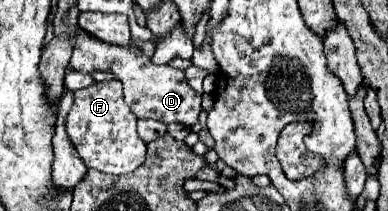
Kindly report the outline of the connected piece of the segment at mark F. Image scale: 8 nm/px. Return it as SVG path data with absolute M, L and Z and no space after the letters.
M104 80L74 92L74 108L66 118L66 132L82 162L88 168L96 168L106 174L124 176L136 170L146 158L146 144L136 132L136 116L122 98L120 82Z

